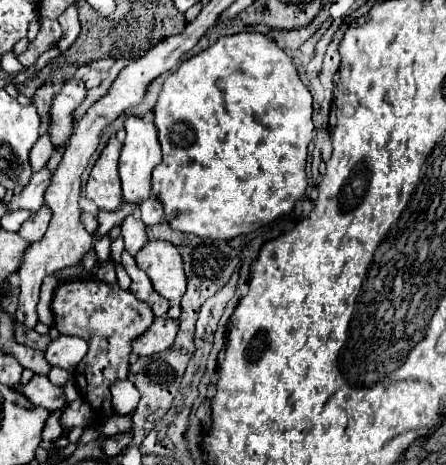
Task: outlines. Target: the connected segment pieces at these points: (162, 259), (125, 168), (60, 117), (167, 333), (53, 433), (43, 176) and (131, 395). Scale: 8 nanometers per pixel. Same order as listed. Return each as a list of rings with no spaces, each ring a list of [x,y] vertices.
[[[149,241],[137,255],[137,267],[147,273],[153,289],[167,301],[179,301],[187,289],[183,261],[169,241]]]
[[[127,117],[125,119],[125,143],[121,149],[119,157],[119,173],[121,173],[121,183],[123,183],[123,201],[141,205],[145,199],[151,195],[151,173],[161,161],[161,149],[155,133],[155,125],[149,119],[141,117]]]
[[[65,81],[53,99],[49,135],[55,149],[65,149],[67,139],[73,133],[73,113],[85,101],[87,89],[83,81]]]
[[[159,317],[153,321],[153,325],[133,341],[133,353],[141,355],[153,355],[159,351],[165,351],[167,347],[173,345],[175,335],[179,331],[177,319],[171,317]]]
[[[63,409],[51,411],[51,417],[47,419],[43,437],[59,437],[63,433],[63,429],[61,429],[61,413],[63,413]]]
[[[47,167],[41,169],[39,173],[33,173],[29,185],[19,195],[11,197],[11,201],[7,203],[7,211],[15,209],[37,211],[39,207],[43,207],[43,193],[47,189],[47,181],[51,181],[51,173],[47,171]]]
[[[117,381],[111,385],[111,395],[113,395],[113,407],[117,415],[127,415],[135,411],[135,405],[139,403],[139,391],[131,381]]]

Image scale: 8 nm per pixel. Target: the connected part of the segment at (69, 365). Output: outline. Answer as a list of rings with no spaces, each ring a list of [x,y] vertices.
[[[59,335],[45,349],[45,359],[53,367],[75,371],[77,363],[87,355],[87,349],[89,349],[89,345],[87,345],[85,339],[69,337],[69,335]]]

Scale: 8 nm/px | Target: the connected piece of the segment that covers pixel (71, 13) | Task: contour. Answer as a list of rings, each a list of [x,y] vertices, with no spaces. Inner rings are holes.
[[[67,7],[67,9],[63,11],[63,15],[59,17],[59,23],[61,23],[61,27],[63,27],[63,37],[61,37],[61,41],[57,43],[57,49],[59,49],[59,51],[67,51],[67,49],[73,45],[73,41],[77,39],[79,31],[81,31],[77,7]]]

